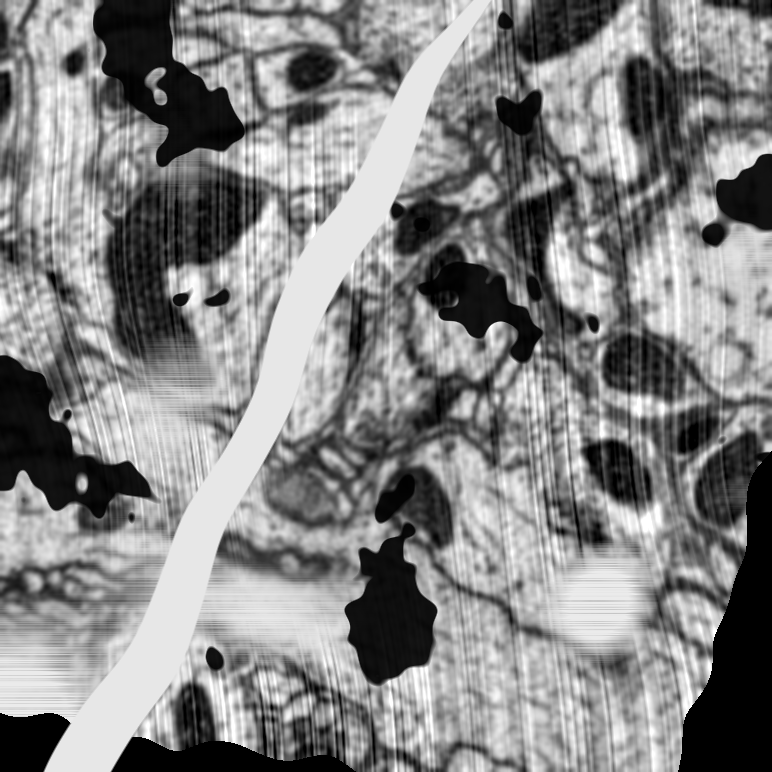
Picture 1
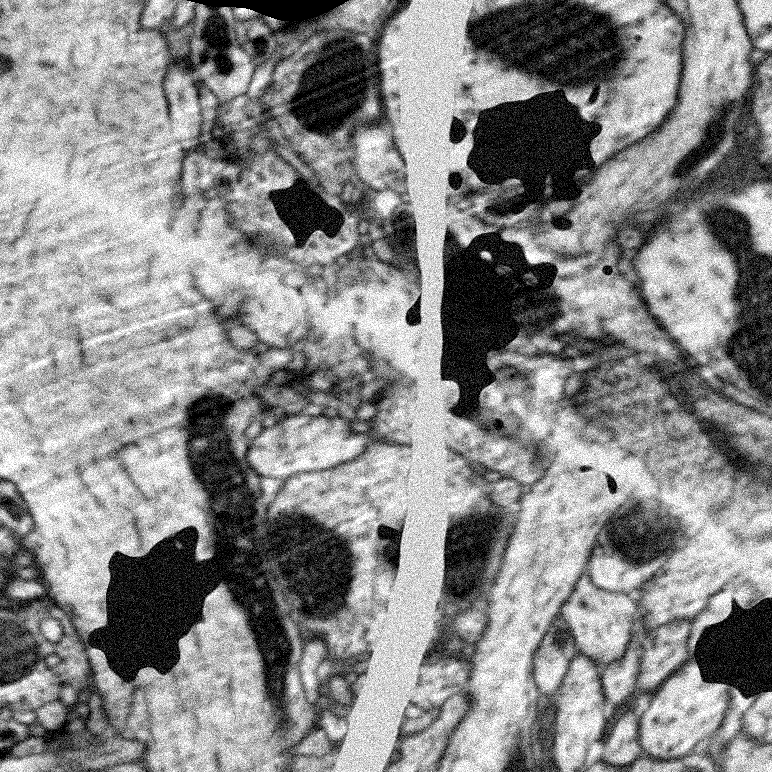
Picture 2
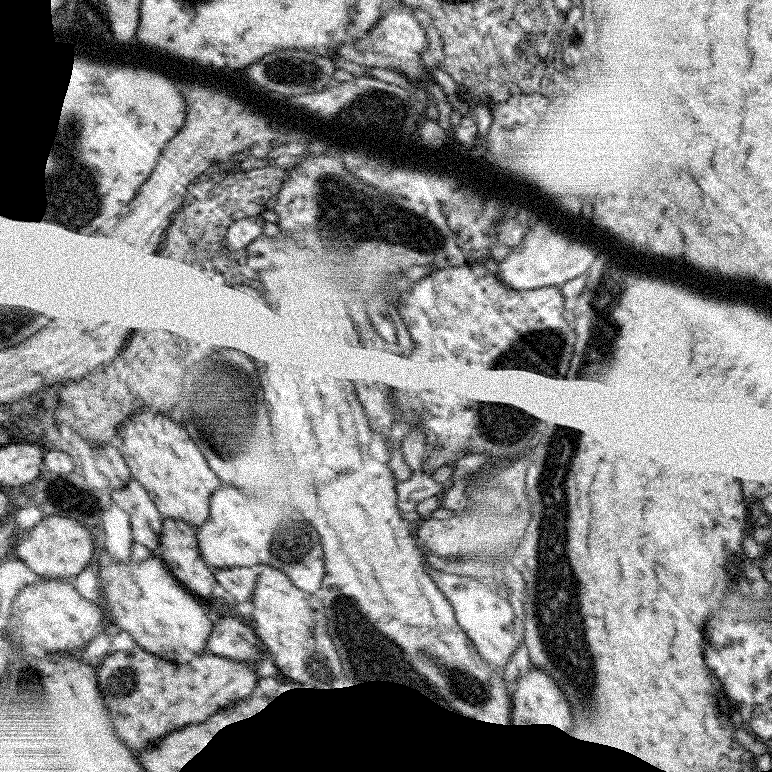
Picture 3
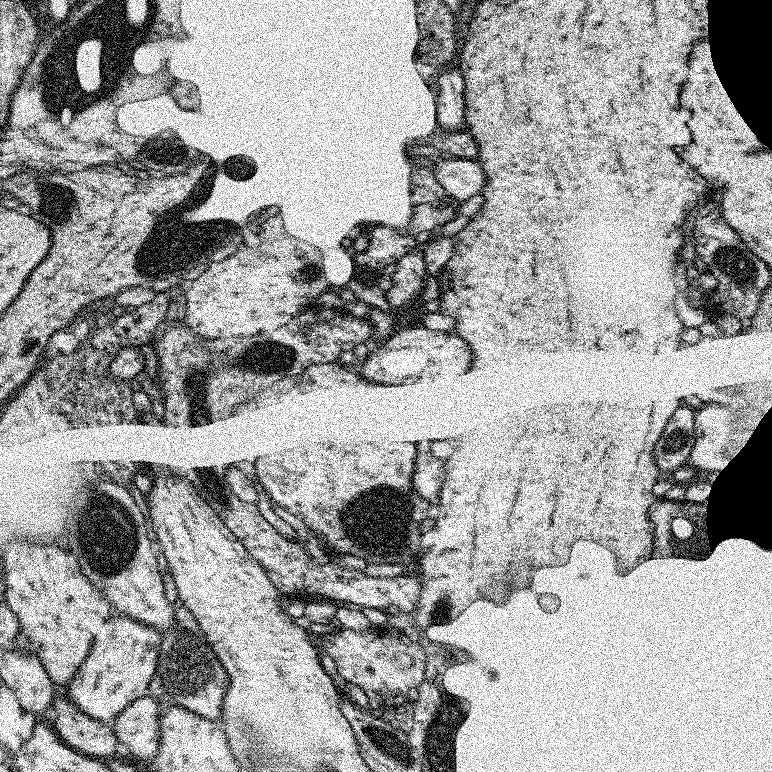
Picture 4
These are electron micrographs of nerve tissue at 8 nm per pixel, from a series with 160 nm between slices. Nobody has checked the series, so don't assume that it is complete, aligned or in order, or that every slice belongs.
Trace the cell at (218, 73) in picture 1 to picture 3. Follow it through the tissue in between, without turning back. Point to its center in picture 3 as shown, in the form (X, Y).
(239, 526)

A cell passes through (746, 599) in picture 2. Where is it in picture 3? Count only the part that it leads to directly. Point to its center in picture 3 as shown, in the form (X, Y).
(147, 519)

